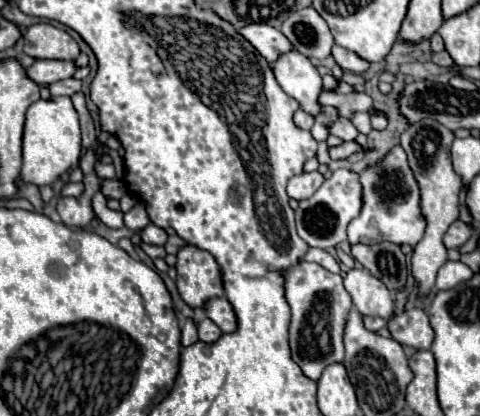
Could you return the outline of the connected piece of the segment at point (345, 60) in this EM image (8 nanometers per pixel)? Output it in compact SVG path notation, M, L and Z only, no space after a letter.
M332 46L332 58L336 60L336 64L340 64L344 70L350 70L354 74L362 74L370 68L370 64L366 60L362 60L358 54L348 52L340 46Z

